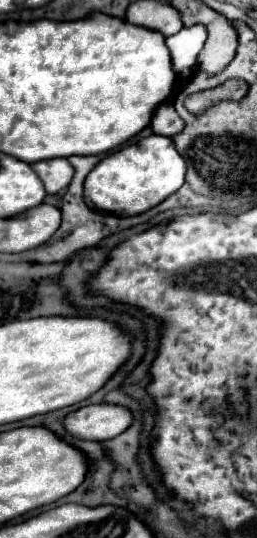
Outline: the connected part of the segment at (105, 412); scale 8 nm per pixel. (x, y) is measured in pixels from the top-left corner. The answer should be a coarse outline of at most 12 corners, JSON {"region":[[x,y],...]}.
{"region":[[87,405],[65,417],[79,439],[107,441],[131,425],[119,405]]}

